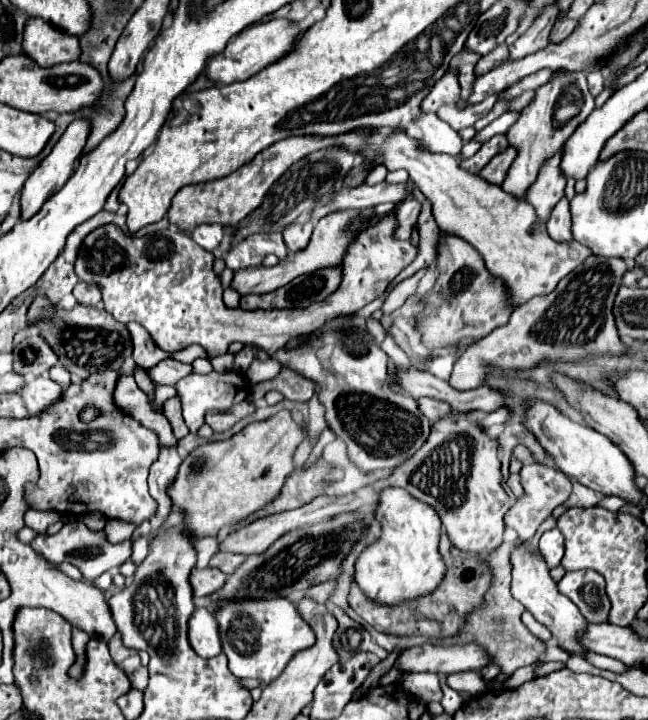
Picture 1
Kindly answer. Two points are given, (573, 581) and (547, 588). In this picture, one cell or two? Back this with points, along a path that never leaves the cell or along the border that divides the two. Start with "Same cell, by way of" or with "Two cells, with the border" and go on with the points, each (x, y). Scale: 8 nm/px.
Two cells, with the border (558, 583), (560, 592), (576, 604), (577, 609), (580, 609), (582, 616), (589, 623)

